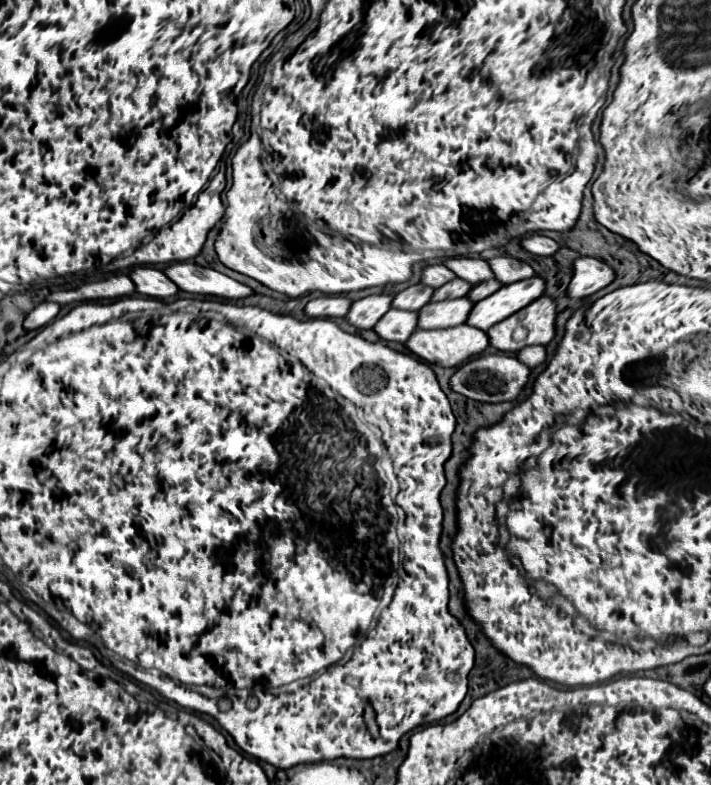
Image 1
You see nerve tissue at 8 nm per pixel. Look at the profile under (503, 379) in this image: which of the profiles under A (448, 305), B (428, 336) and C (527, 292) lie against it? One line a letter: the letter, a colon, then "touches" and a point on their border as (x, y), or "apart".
A: apart
B: touches (470, 359)
C: apart

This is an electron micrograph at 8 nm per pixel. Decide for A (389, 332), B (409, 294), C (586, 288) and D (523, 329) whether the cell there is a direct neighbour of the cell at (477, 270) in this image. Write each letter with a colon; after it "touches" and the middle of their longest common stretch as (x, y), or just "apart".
A: apart
B: apart
C: apart
D: apart

